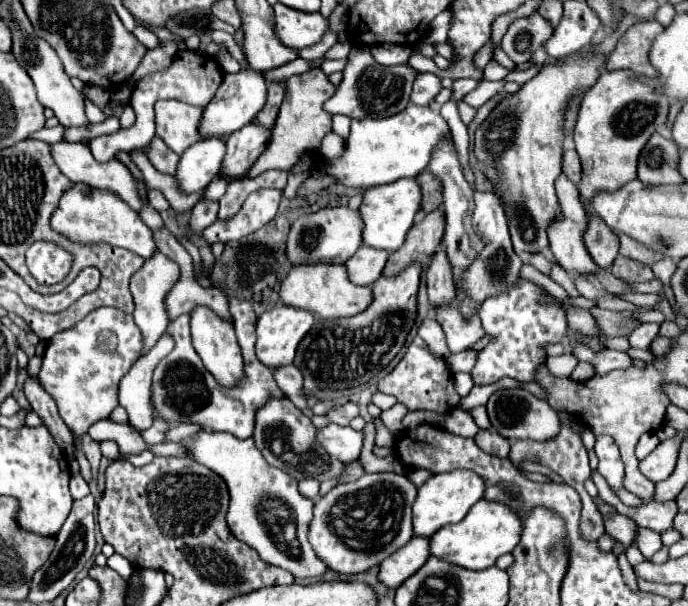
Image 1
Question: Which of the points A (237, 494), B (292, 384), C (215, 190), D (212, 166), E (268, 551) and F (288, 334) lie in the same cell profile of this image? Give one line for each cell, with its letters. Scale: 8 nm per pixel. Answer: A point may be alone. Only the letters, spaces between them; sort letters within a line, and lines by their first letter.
A E
B
C
D
F

